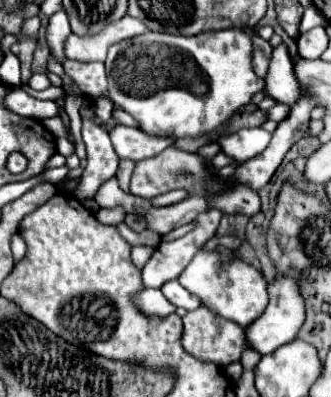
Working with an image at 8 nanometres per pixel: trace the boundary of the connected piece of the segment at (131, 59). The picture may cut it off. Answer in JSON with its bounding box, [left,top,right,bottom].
[105,29,265,137]

